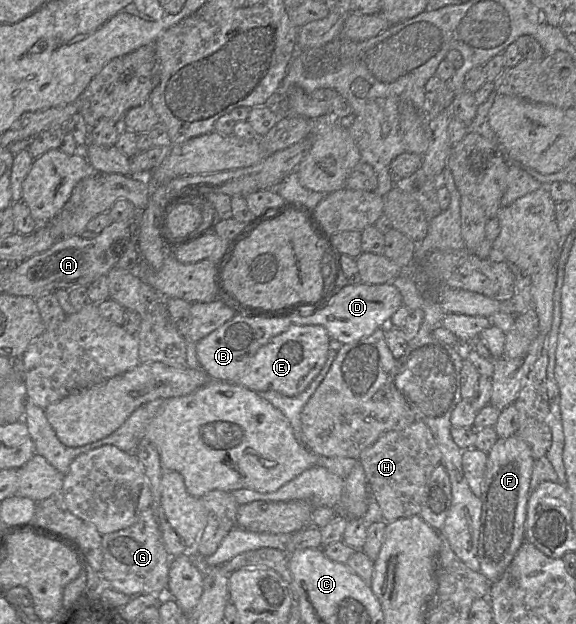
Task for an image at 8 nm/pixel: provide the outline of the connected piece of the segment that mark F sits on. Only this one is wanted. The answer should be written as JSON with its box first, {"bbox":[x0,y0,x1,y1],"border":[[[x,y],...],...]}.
{"bbox":[478,435,534,583],"border":[[[517,435],[498,438],[488,452],[480,497],[482,512],[478,557],[479,572],[490,583],[494,583],[503,575],[525,541],[525,520],[534,462],[530,447]]]}

